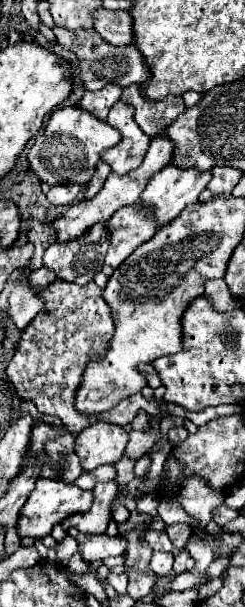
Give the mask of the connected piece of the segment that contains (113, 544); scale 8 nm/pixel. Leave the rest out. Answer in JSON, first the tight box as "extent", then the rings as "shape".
{"extent":[69,527,125,561],"shape":[[[75,527],[69,529],[69,535],[73,535],[79,543],[79,553],[81,557],[85,557],[85,561],[101,561],[107,557],[115,557],[115,555],[123,555],[125,553],[125,537],[115,535],[85,535],[81,531],[77,531]]]}

